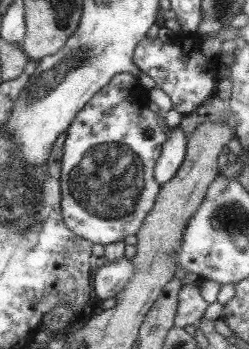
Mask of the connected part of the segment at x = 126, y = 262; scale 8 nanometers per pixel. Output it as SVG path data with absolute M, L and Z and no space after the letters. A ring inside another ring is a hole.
M126 256L114 262L107 262L98 268L95 276L96 296L100 300L114 298L134 275L134 264L132 258Z

